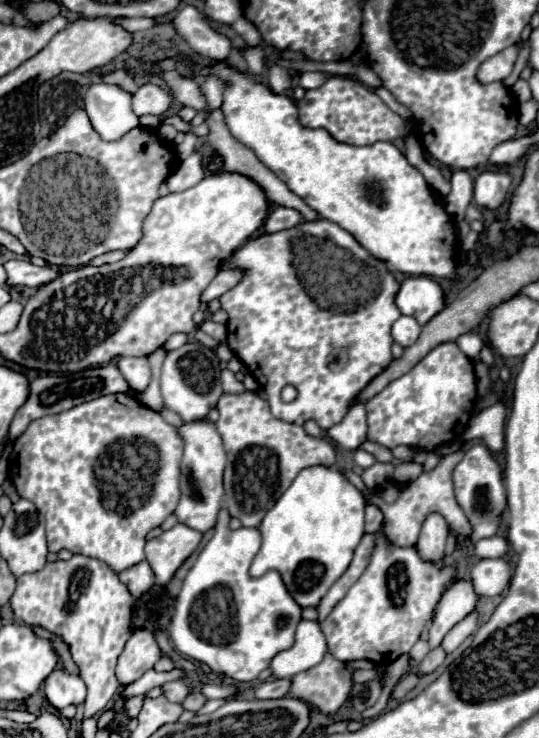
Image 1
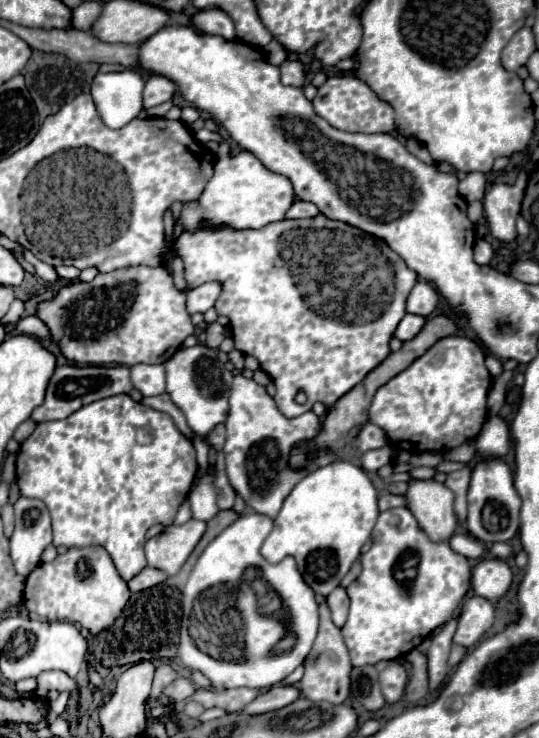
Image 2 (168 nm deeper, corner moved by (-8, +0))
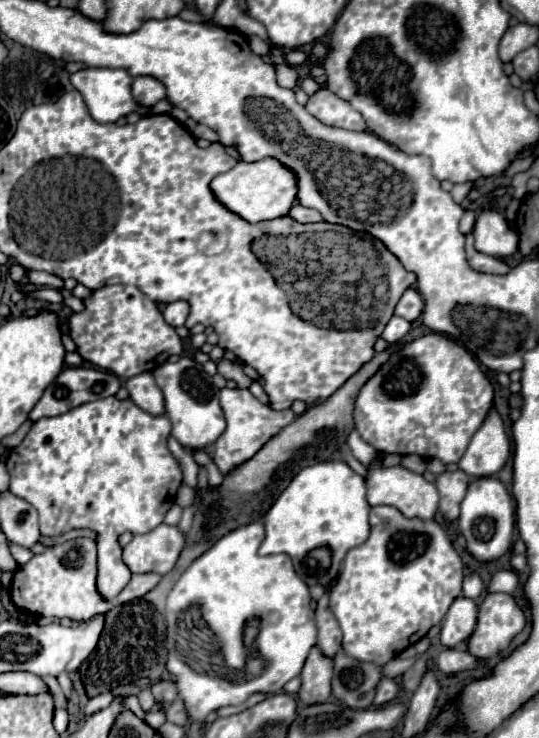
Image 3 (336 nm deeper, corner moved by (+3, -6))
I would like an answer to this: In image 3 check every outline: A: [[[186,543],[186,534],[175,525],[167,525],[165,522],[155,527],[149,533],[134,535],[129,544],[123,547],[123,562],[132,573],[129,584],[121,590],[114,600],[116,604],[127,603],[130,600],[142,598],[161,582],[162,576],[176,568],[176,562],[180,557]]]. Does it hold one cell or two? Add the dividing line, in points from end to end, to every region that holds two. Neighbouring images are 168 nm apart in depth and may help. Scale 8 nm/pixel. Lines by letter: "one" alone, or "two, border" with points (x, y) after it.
A: two, border (132, 574), (156, 572), (162, 575)

